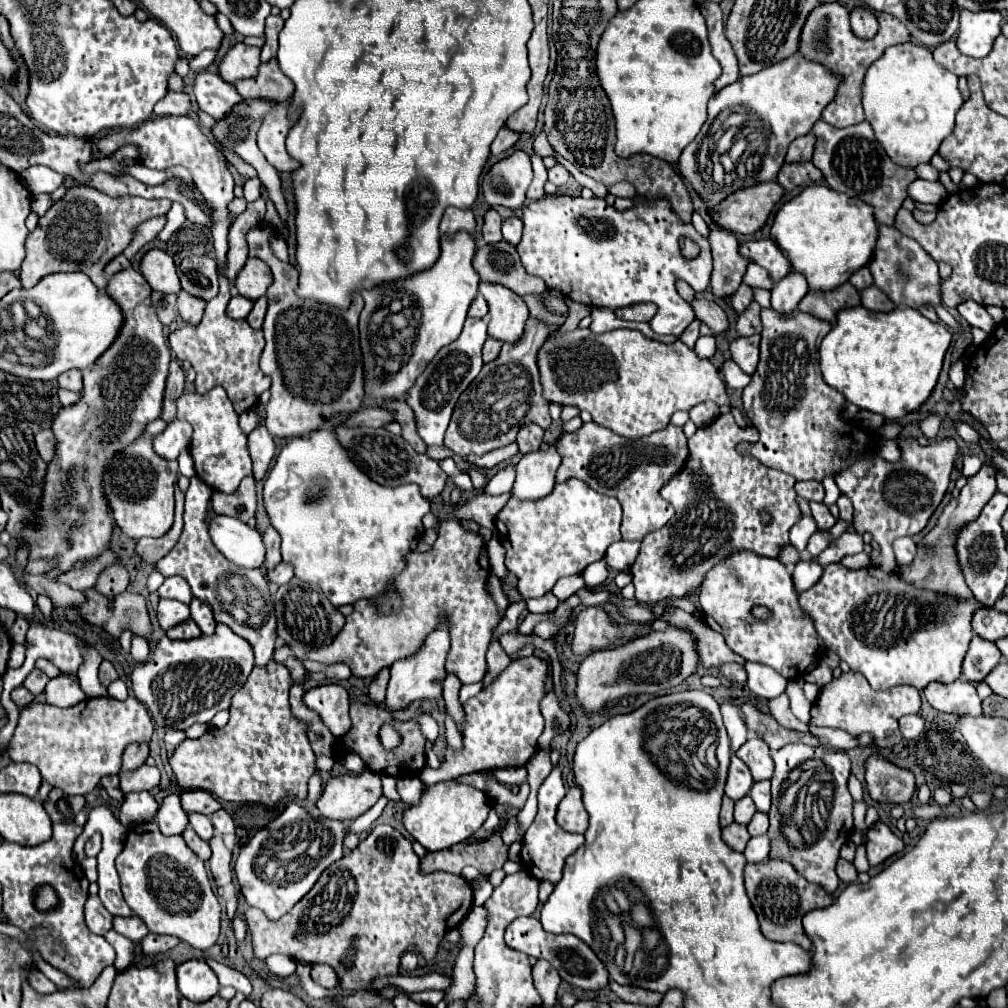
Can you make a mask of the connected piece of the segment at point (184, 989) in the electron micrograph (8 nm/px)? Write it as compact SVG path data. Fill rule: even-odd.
M187 960L177 966L177 988L191 1002L205 1002L217 994L215 972L203 960Z

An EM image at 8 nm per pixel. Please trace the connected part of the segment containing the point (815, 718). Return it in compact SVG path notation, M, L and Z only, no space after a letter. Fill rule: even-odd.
M847 672L841 674L839 678L833 678L827 686L821 688L821 694L811 708L811 724L841 728L853 736L869 732L877 748L891 748L903 740L897 720L905 714L919 714L919 712L921 712L921 696L916 688L895 686L891 690L877 692L859 672Z

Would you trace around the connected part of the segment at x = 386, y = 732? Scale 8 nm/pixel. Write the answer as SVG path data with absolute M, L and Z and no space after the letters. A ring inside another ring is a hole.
M387 724L387 726L383 726L383 730L379 732L379 736L381 736L381 744L385 746L385 748L395 748L397 744L399 744L399 734Z

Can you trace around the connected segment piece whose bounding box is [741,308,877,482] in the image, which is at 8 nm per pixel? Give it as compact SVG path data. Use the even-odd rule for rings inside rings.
M771 308L761 310L761 358L757 364L755 374L751 374L749 386L743 390L743 406L751 420L751 424L759 430L761 438L755 444L745 444L741 452L751 454L761 464L791 474L795 480L819 480L823 482L825 476L837 476L853 462L861 460L861 456L873 454L877 448L877 436L863 430L857 422L843 418L845 398L837 394L835 388L823 382L819 370L819 342L831 330L831 324L813 318L801 310L795 310L789 316L781 316Z

